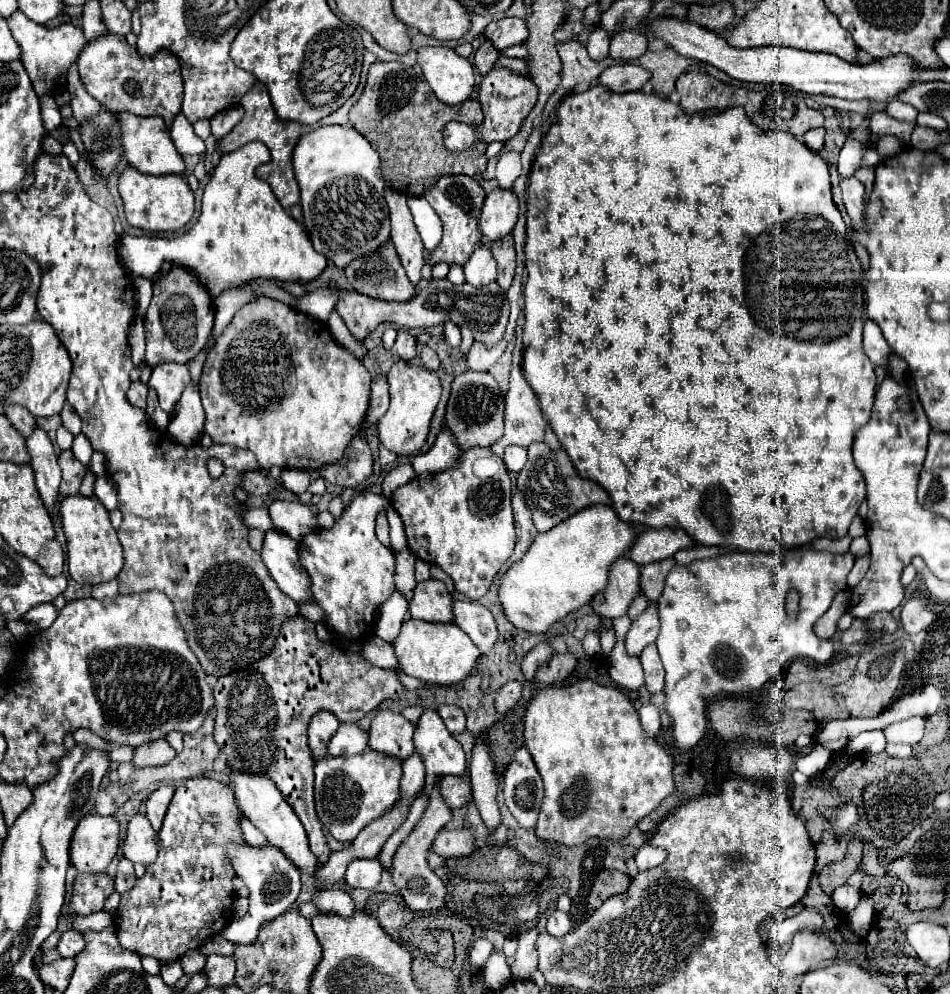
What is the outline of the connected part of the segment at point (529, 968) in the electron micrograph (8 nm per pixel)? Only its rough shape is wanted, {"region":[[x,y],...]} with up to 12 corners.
{"region":[[539,930],[517,936],[515,978],[527,978],[537,968]]}

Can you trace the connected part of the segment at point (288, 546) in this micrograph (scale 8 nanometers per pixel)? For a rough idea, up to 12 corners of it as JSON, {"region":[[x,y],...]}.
{"region":[[281,530],[263,538],[261,558],[277,586],[311,602],[299,542]]}

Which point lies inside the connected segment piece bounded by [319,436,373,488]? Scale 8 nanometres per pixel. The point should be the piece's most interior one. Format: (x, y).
(357, 463)

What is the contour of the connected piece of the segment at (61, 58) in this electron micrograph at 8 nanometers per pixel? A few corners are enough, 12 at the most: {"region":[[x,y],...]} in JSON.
{"region":[[7,20],[37,96],[65,84],[87,40],[79,26]]}

